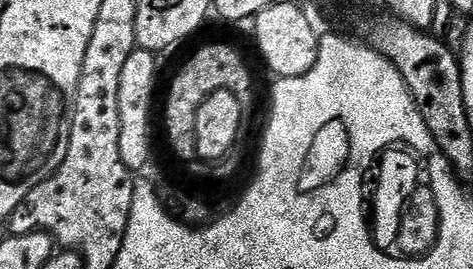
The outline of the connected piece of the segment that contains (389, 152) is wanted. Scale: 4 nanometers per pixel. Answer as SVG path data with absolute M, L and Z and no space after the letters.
M386 142L369 158L369 163L365 165L361 174L360 195L367 198L363 206L365 218L367 218L365 232L374 251L375 248L383 248L391 244L391 240L395 238L399 220L407 218L413 206L413 198L417 198L419 192L427 192L431 200L435 198L431 180L427 178L427 168L429 166L423 162L423 158L417 156L417 152L405 146L399 146L399 142Z

